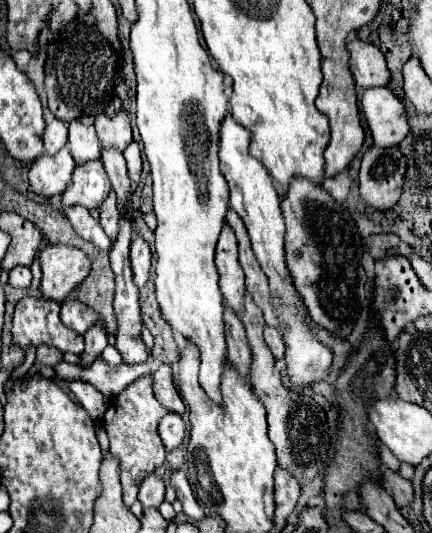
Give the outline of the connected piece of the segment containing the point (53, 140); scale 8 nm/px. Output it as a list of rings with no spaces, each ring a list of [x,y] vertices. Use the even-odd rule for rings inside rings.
[[[54,119],[44,129],[44,153],[56,155],[68,143],[68,127],[64,121]]]

